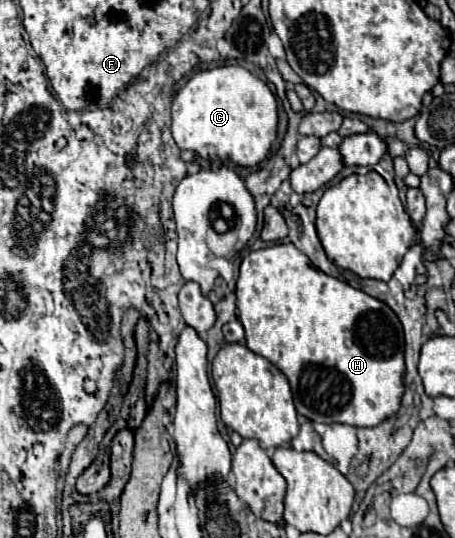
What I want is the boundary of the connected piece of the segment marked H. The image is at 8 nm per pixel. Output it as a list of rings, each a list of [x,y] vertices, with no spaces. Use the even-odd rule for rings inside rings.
[[[276,244],[276,246],[268,246],[268,248],[262,248],[262,250],[256,250],[256,252],[250,252],[248,256],[244,256],[244,260],[240,264],[240,276],[236,280],[236,306],[238,306],[238,320],[242,322],[242,326],[246,330],[246,346],[254,354],[270,360],[288,378],[292,394],[294,394],[294,406],[296,406],[298,414],[302,414],[304,418],[308,418],[312,422],[320,422],[320,424],[340,422],[340,424],[350,424],[350,426],[358,428],[358,426],[378,426],[380,422],[390,418],[390,414],[398,412],[402,390],[404,390],[404,380],[402,380],[404,378],[404,332],[402,332],[402,324],[400,324],[398,316],[390,310],[388,304],[314,268],[310,264],[308,256],[302,254],[294,244]]]

